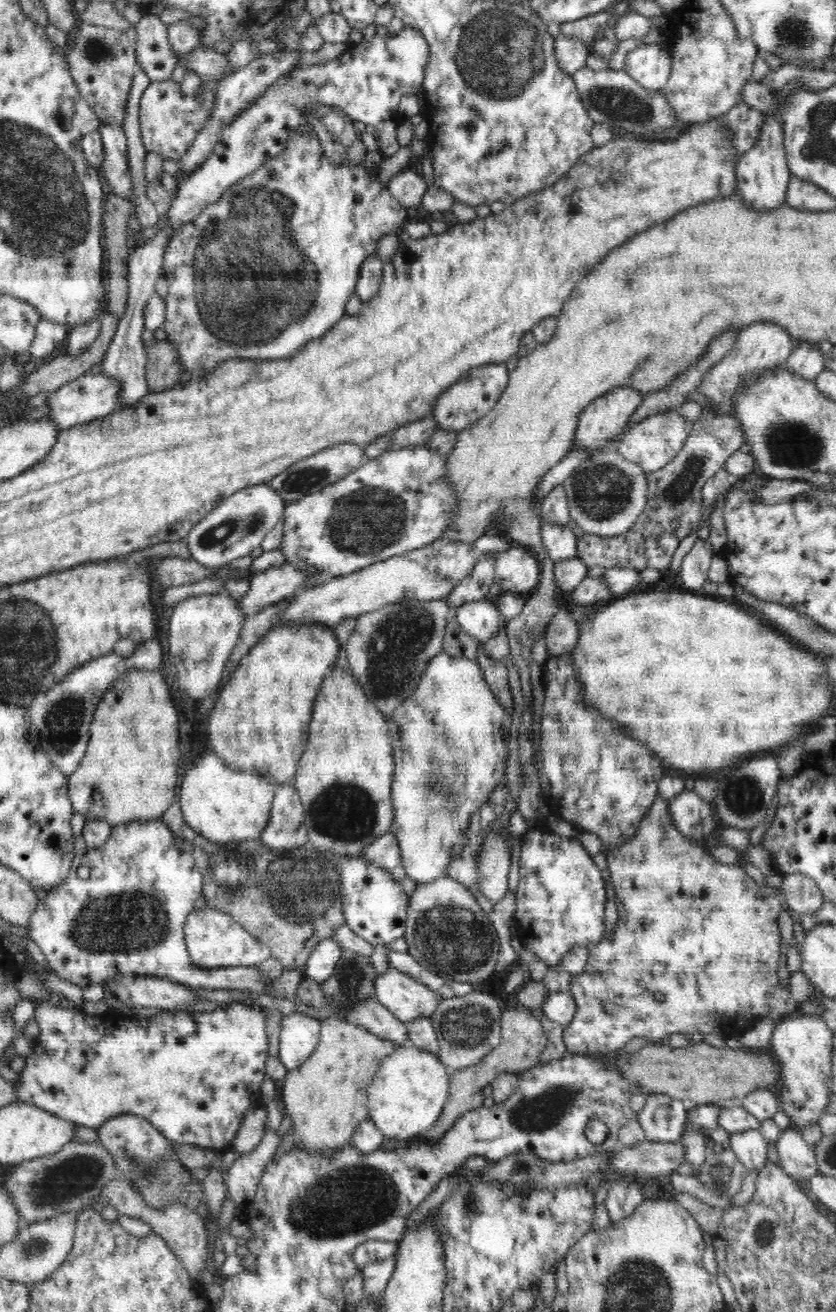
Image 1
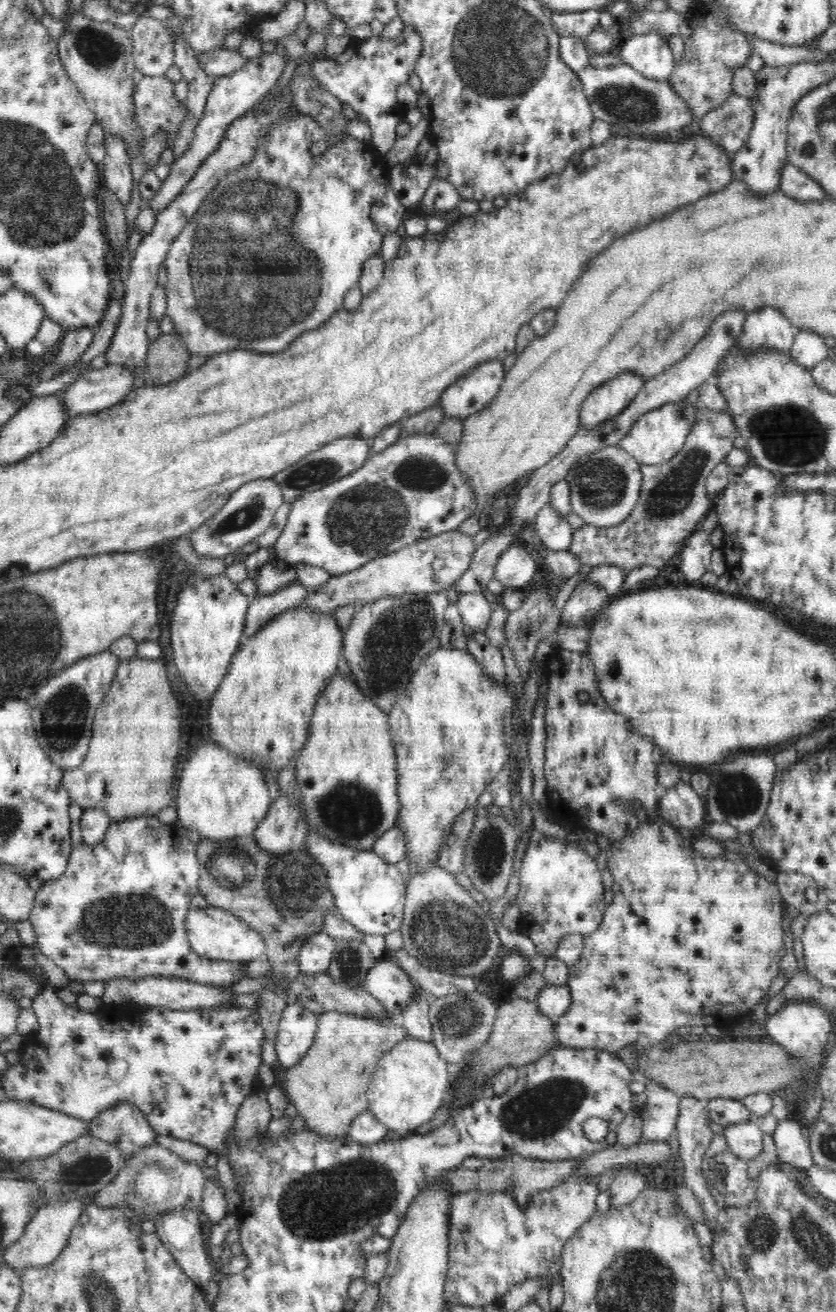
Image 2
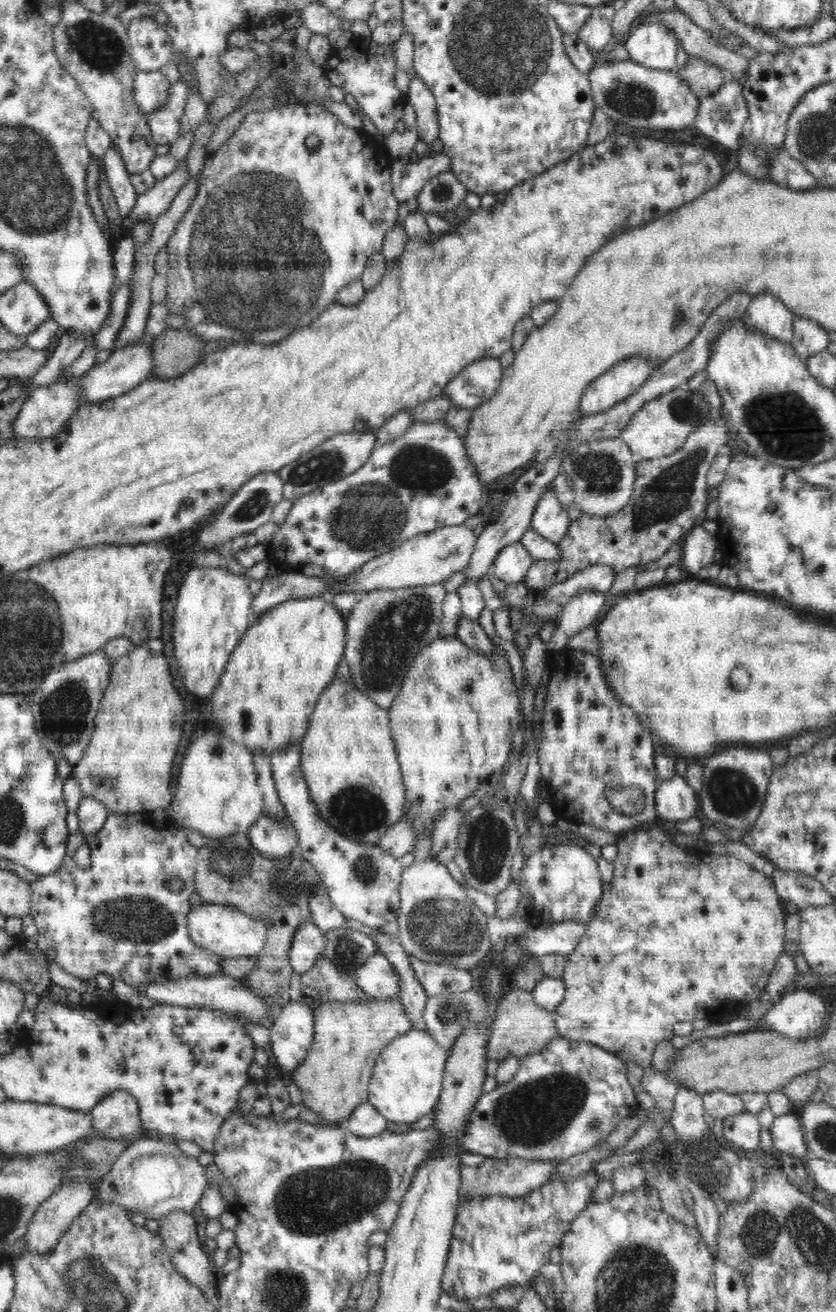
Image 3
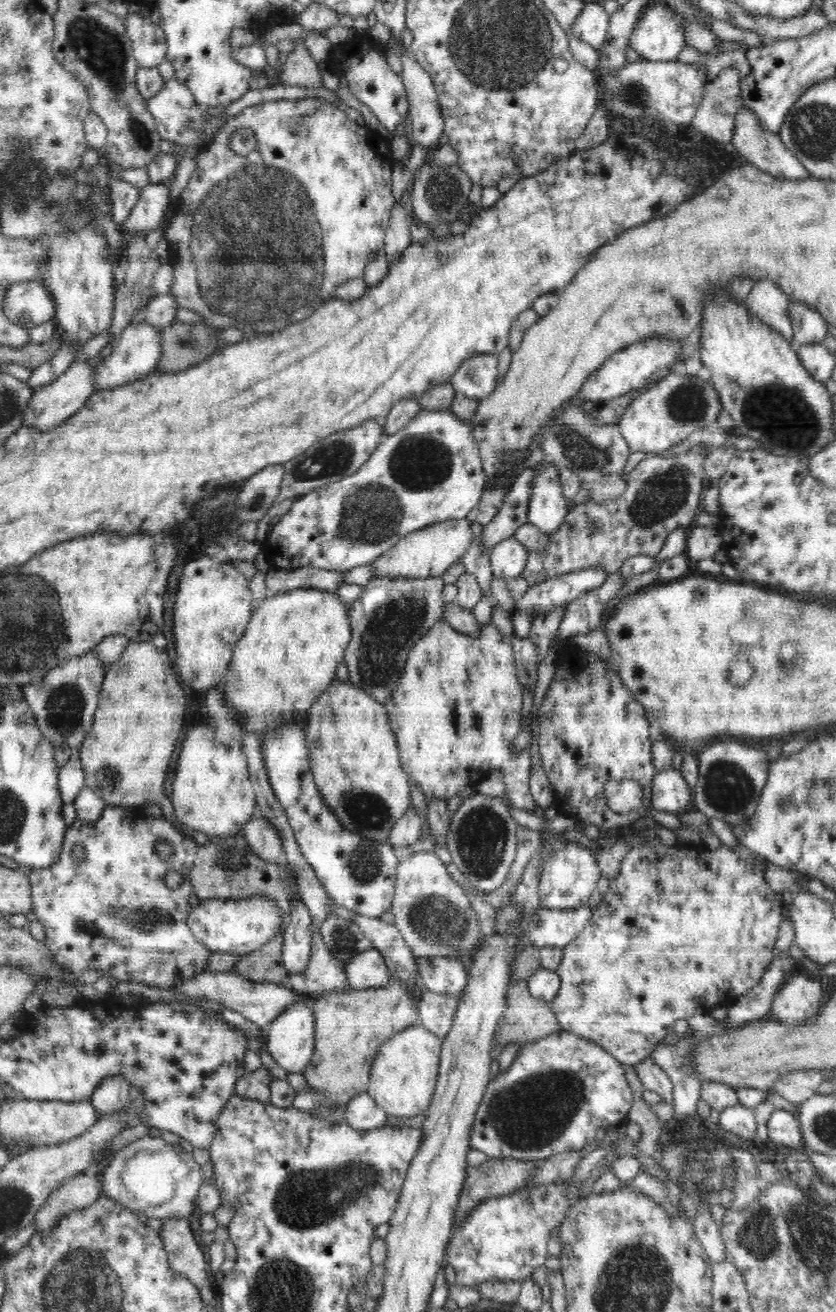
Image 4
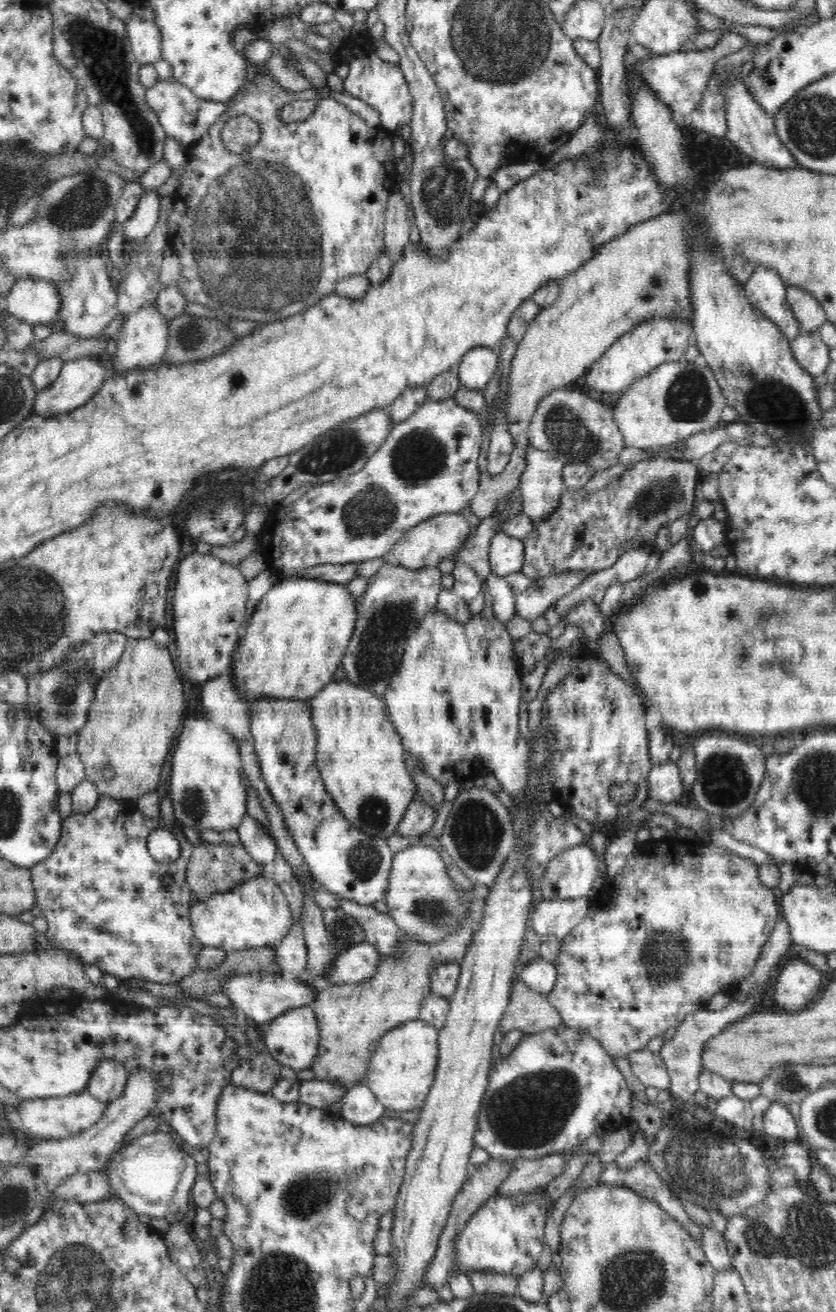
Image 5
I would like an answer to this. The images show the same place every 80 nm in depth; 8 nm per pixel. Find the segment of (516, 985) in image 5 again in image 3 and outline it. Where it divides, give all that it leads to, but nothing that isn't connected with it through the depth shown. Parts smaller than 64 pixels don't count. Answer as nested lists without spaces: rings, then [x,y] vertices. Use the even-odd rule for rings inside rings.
[[[512,987],[500,998],[496,1006],[496,1012],[490,1024],[487,1060],[496,1060],[499,1063],[508,1056],[516,1056],[520,1060],[528,1054],[544,1050],[546,1043],[558,1036],[553,1013],[538,1006],[530,991]]]

